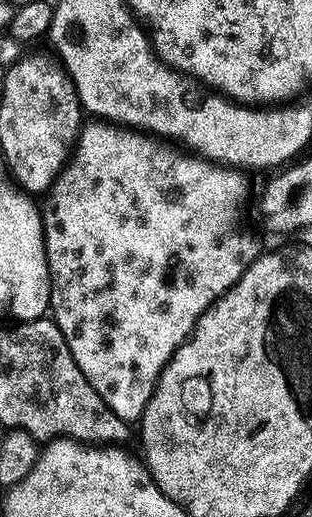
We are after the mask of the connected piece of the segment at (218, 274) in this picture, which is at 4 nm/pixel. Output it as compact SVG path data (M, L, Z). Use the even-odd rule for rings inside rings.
M81 128L80 133L85 135L85 144L76 145L85 148L85 152L81 152L81 156L75 156L77 164L73 164L73 168L65 165L69 172L64 168L61 170L64 176L69 176L69 180L65 180L65 188L73 192L73 196L69 196L69 200L73 200L69 208L77 208L77 212L73 212L73 216L49 216L49 228L53 228L53 236L45 239L45 244L53 244L53 240L57 240L57 224L61 224L61 240L65 240L61 248L73 248L73 252L57 252L57 256L61 256L61 272L57 272L57 264L53 264L49 269L50 280L57 276L57 292L49 289L51 316L56 320L79 370L83 370L87 382L91 382L99 398L103 398L105 405L120 420L137 422L145 413L145 408L153 397L153 391L157 389L157 380L161 377L161 371L173 359L177 347L188 340L189 333L197 324L197 319L217 300L218 296L228 292L241 279L242 274L253 265L254 260L258 259L257 240L247 229L241 228L241 176L239 174L241 172L236 167L226 166L224 163L214 162L197 154L188 156L187 153L172 148L169 145L172 143L153 134L148 140L141 140L145 133L141 130L136 136L121 136L121 131L101 132L101 128L93 128L93 132L86 132ZM105 148L109 148L109 152L117 152L117 156L105 156ZM109 160L117 160L117 164L109 168Z

